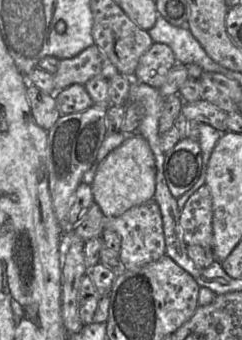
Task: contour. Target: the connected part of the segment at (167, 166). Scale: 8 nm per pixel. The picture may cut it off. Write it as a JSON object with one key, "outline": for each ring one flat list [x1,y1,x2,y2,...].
{"outline":[[186,136,164,153,164,174,171,194,179,198,198,180,202,150,198,141]]}

